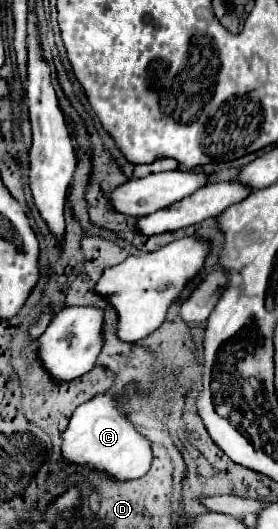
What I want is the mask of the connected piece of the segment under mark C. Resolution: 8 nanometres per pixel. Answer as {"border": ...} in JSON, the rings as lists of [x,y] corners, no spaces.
{"border":[[[102,393],[102,395],[96,395],[94,399],[90,399],[88,403],[80,405],[80,407],[74,411],[74,415],[72,415],[72,419],[70,419],[70,423],[68,423],[68,427],[66,427],[66,431],[62,433],[62,465],[58,467],[60,471],[64,469],[66,463],[70,463],[70,465],[86,465],[90,471],[98,471],[100,475],[110,477],[110,479],[114,479],[114,481],[130,481],[130,479],[138,479],[138,477],[142,477],[142,475],[148,473],[150,463],[152,463],[150,443],[148,443],[148,439],[142,437],[142,435],[134,429],[134,425],[118,411],[118,405],[120,405],[120,403],[116,401],[116,397],[112,397],[110,393]]]}

